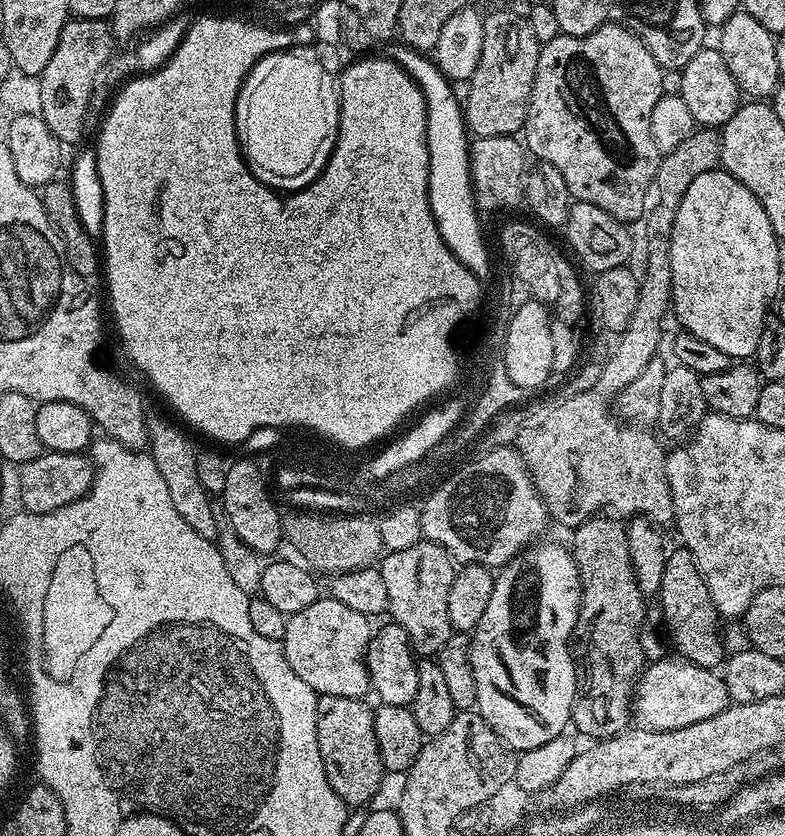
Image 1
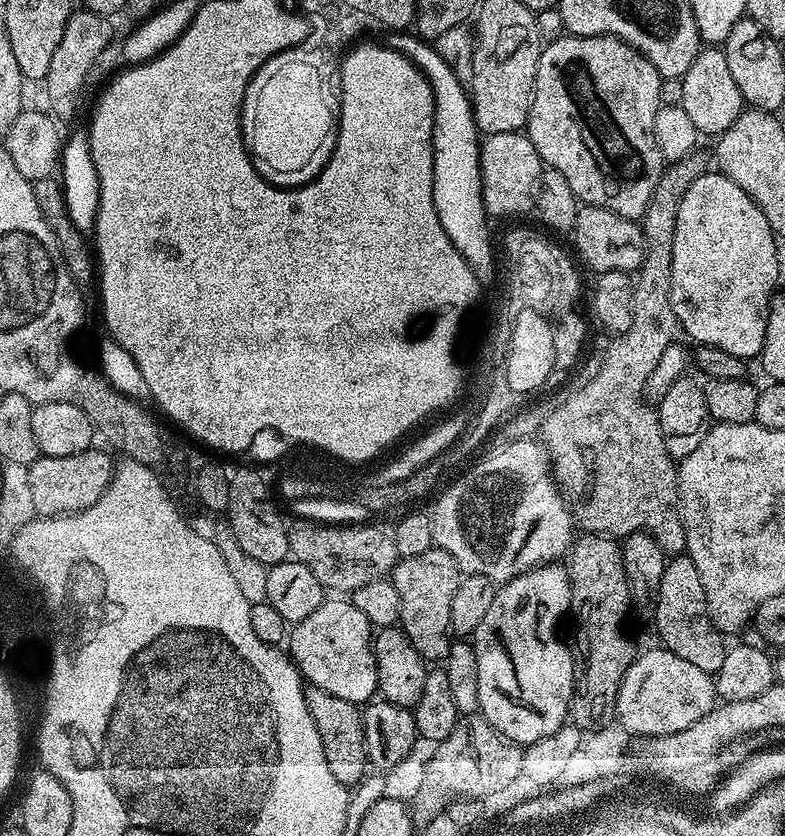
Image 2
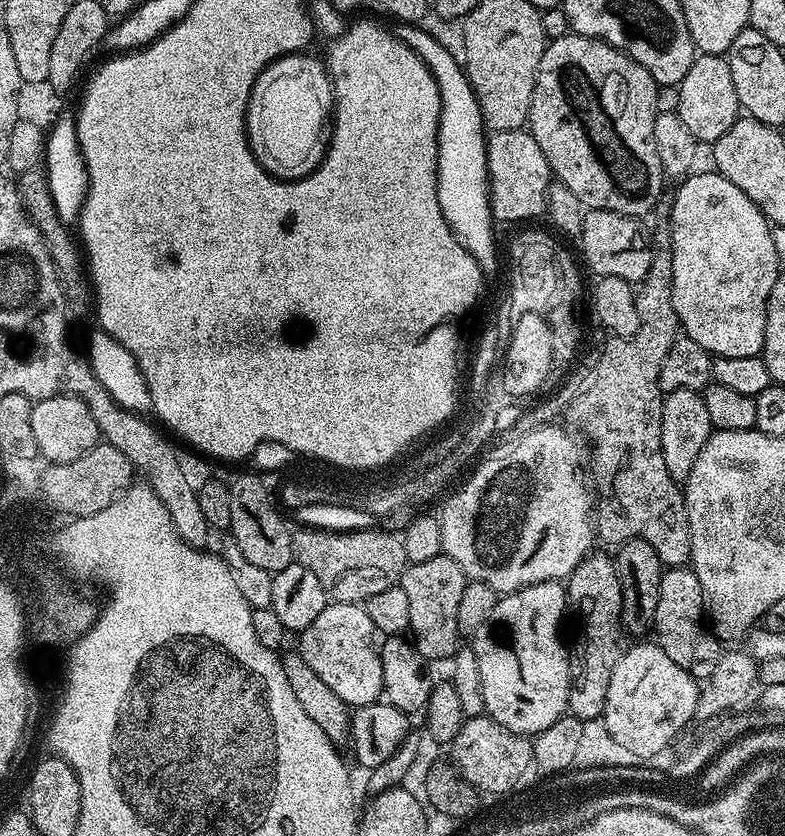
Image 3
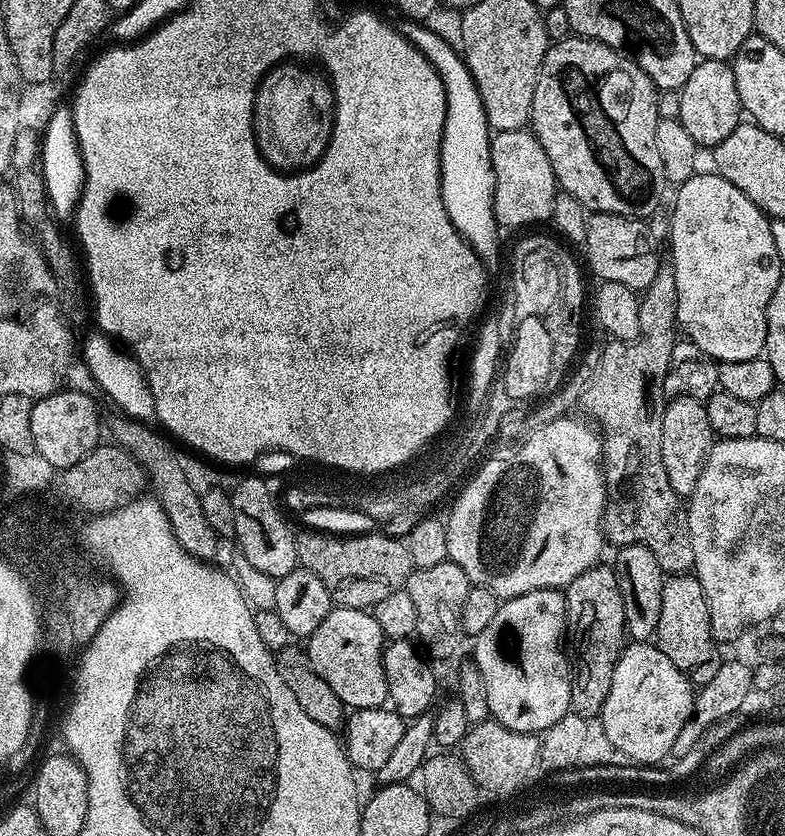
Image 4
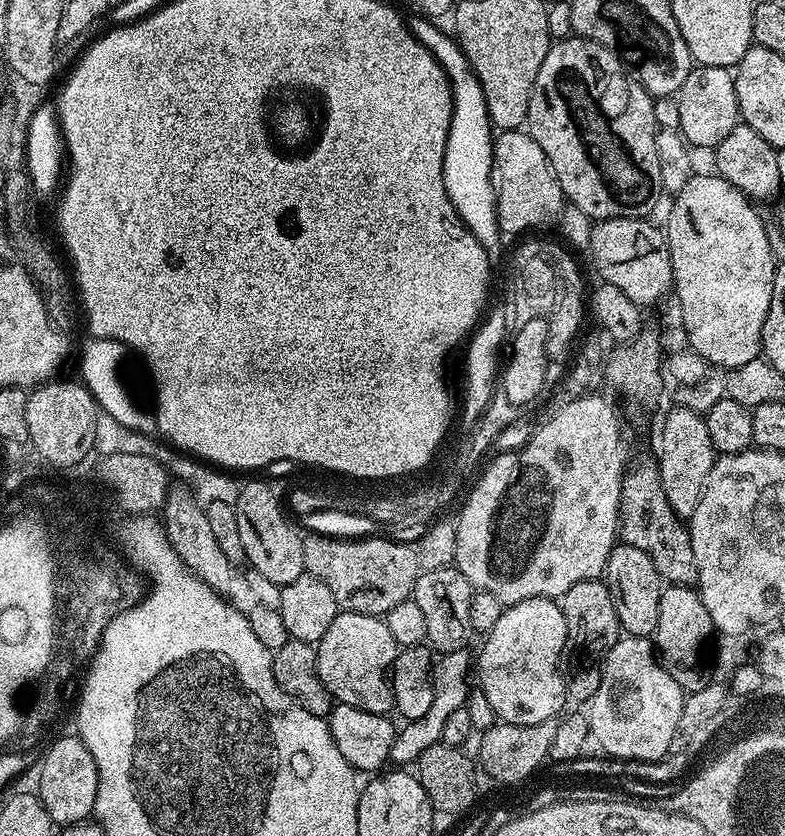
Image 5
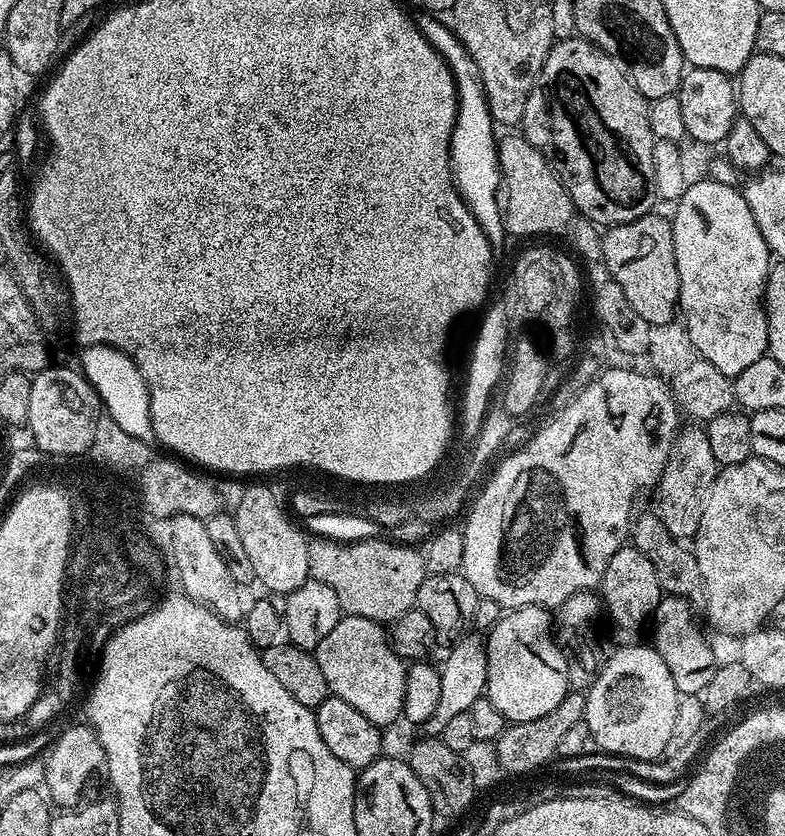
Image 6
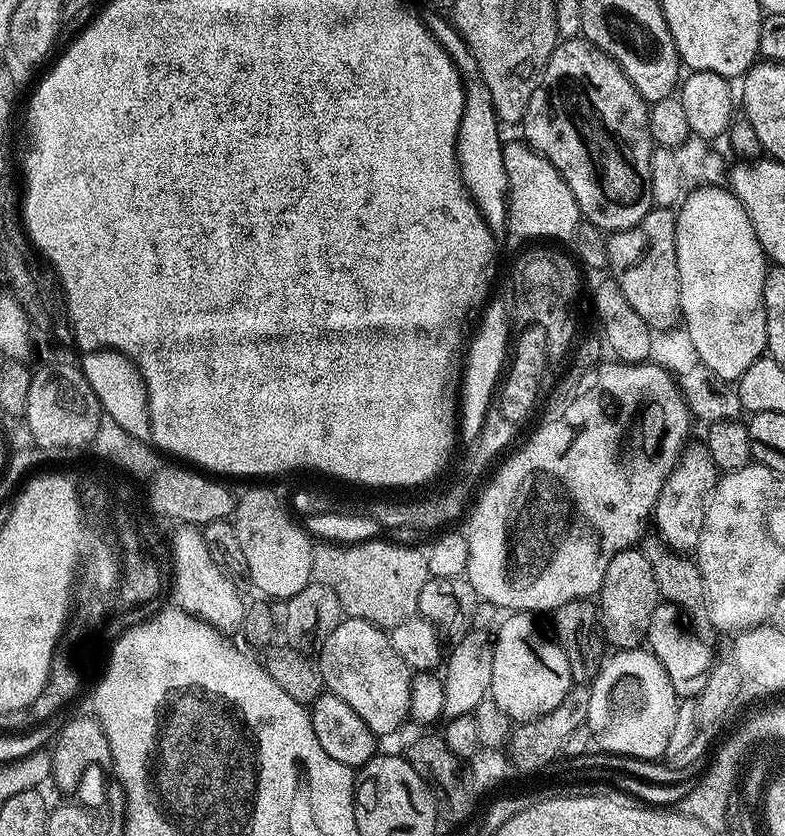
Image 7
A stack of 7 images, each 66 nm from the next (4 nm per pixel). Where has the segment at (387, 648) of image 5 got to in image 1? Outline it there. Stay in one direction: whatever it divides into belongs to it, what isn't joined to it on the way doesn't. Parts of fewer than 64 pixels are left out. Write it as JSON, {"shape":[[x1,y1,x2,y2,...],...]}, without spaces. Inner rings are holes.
{"shape":[[318,598,306,610,288,617,282,647,290,670,320,696,360,698,369,691,368,641,374,631,369,617,331,598]]}

